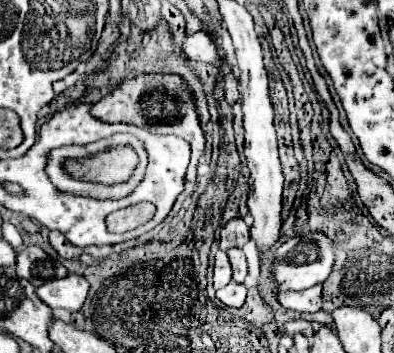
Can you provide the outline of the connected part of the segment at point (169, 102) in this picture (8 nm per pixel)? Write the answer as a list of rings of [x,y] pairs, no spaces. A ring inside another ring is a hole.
[[[139,75],[131,81],[125,81],[121,87],[105,95],[99,103],[93,105],[91,115],[101,117],[107,123],[133,123],[151,129],[153,133],[173,133],[183,137],[191,145],[191,161],[189,171],[197,169],[197,161],[205,147],[205,137],[199,127],[199,119],[195,113],[195,103],[185,87],[183,79],[177,75]]]

